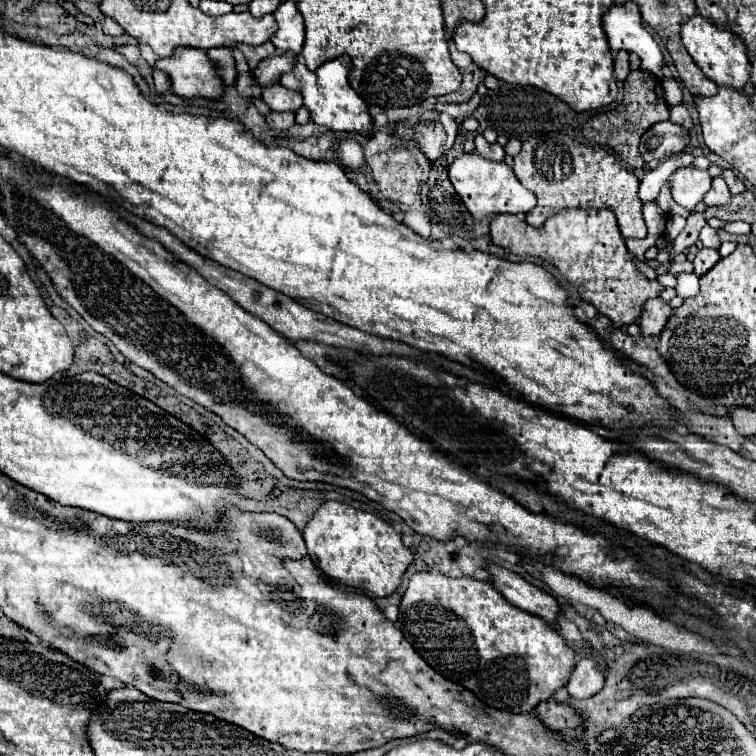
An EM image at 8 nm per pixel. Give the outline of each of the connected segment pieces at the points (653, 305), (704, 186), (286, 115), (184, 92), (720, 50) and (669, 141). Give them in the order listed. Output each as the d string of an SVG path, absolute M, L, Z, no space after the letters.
M649 299L649 301L643 305L643 315L641 315L641 319L637 321L639 327L641 327L641 333L643 333L643 335L657 337L657 335L663 331L667 319L671 317L671 311L673 311L673 307L671 307L669 303L661 301L661 299Z
M693 165L679 167L669 177L669 187L671 187L675 203L693 211L695 205L711 189L711 175L707 171L701 171L697 167L693 167Z
M271 111L271 113L267 115L267 123L269 123L269 127L273 127L273 129L289 129L289 127L295 123L295 113L293 113L293 111L283 111L283 113Z
M179 49L171 59L159 59L155 69L171 75L173 91L185 99L221 99L225 83L219 69L201 49Z
M695 15L681 25L681 39L683 39L683 45L687 47L689 55L699 65L699 69L713 83L717 83L719 87L733 87L737 91L743 91L745 83L749 81L751 63L747 57L747 49L743 47L743 43L733 33L715 27L709 19L703 19L701 15Z
M661 121L655 123L641 139L639 151L645 163L657 163L671 155L683 153L689 145L689 131L677 123Z

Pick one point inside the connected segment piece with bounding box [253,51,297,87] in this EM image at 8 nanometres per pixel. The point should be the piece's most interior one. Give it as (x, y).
(271, 68)

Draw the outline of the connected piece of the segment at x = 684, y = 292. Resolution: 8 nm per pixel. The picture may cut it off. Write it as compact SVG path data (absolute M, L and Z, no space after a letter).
M695 273L677 275L677 295L679 297L695 297L699 293L699 277Z

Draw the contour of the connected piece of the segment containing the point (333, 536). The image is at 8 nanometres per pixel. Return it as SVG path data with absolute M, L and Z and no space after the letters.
M337 501L323 503L303 531L311 561L331 581L355 587L373 597L389 597L401 585L401 577L413 561L411 549L401 541L401 535L383 519L353 509Z

